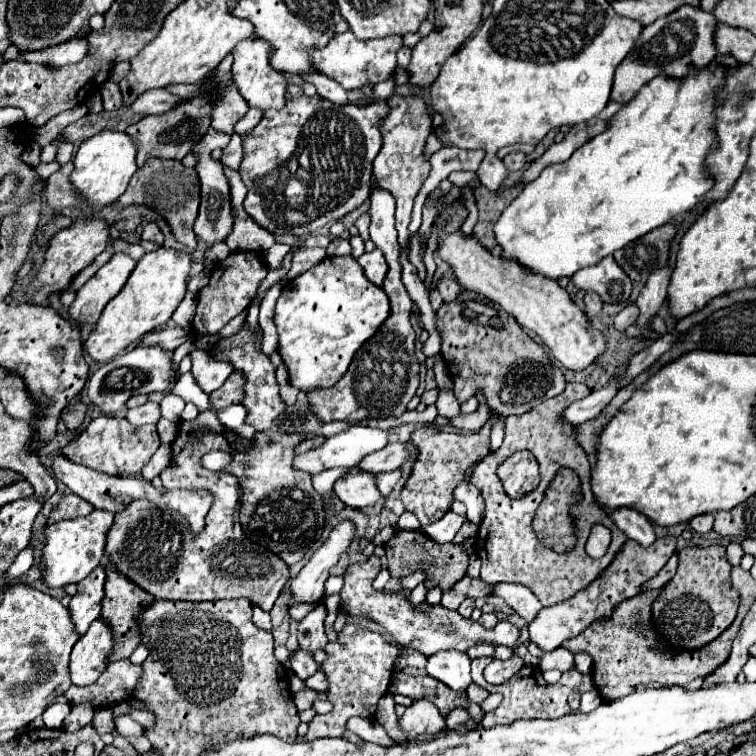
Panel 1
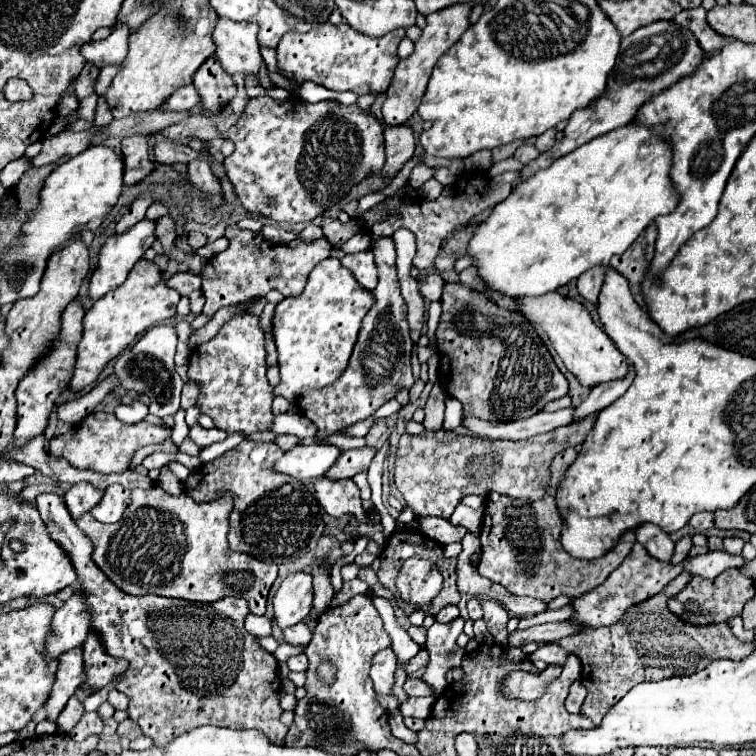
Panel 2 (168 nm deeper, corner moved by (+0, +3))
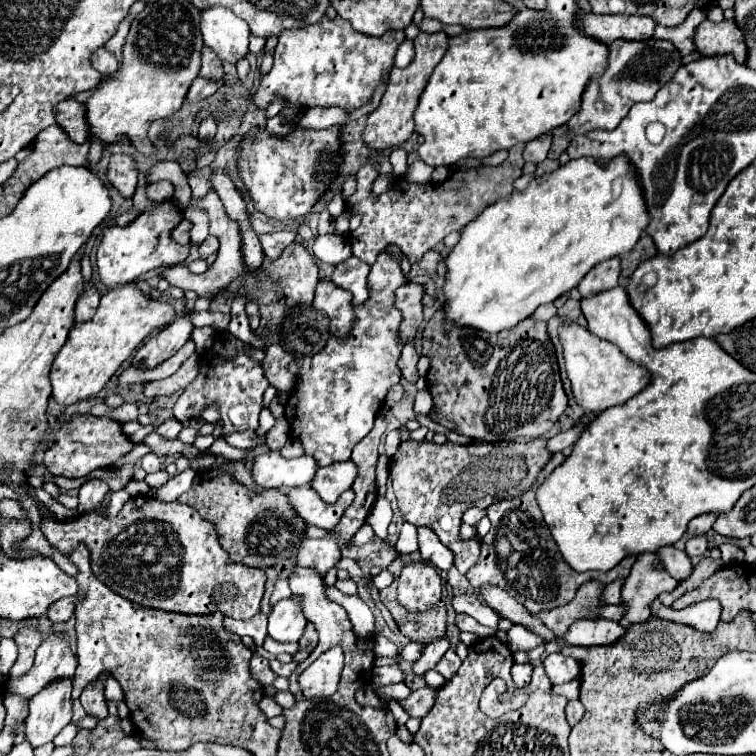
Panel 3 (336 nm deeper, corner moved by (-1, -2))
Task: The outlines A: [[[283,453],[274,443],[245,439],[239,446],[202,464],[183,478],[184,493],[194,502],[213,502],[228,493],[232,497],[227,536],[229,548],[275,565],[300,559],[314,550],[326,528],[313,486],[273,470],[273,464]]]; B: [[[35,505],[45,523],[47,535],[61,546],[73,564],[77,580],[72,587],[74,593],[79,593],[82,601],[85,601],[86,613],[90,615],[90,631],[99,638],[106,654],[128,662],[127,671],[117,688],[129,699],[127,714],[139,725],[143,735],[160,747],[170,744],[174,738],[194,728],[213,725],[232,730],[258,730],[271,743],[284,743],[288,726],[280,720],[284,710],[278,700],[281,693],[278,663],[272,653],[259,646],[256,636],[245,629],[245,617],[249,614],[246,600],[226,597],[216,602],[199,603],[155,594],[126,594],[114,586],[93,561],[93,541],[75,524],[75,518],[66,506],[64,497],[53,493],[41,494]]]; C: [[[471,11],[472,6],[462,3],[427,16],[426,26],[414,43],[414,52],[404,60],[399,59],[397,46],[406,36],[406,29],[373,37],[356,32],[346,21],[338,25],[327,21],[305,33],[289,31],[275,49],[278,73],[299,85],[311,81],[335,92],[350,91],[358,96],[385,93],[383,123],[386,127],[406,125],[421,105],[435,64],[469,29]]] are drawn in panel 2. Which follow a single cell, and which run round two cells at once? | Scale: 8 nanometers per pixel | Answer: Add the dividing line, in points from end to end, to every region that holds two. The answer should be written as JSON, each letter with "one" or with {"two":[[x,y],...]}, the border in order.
{"A":"one","B":"one","C":{"two":[[399,59],[392,76],[385,93]]}}

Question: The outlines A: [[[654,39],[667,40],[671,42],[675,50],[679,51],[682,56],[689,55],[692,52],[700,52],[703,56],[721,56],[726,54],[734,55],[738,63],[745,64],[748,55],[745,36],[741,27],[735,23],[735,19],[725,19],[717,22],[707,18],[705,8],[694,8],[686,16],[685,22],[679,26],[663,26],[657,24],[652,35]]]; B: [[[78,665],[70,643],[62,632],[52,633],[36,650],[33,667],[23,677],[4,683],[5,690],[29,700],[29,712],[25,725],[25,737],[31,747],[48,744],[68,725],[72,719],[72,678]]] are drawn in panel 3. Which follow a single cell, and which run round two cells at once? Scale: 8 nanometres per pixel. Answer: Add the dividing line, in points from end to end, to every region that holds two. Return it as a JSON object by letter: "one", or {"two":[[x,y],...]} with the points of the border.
{"A":{"two":[[706,18],[694,31],[693,43],[697,50]]},"B":{"two":[[71,678],[58,678],[51,681],[28,699]]}}

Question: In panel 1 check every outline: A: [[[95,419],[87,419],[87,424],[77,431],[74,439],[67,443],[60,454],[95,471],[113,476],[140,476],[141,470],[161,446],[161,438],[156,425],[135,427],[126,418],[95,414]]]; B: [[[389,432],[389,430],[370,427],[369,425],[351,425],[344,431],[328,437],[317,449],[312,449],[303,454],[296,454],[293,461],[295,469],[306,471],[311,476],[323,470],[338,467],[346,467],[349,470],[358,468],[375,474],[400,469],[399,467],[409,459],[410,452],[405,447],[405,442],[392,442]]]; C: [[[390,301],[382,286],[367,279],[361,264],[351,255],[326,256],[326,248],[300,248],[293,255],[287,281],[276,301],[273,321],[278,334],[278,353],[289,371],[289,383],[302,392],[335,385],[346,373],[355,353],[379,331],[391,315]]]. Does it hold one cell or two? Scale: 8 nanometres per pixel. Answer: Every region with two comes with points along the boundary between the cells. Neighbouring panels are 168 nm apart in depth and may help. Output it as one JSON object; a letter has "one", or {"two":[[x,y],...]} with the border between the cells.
{"A":"one","B":{"two":[[391,441],[378,451],[370,452],[359,463],[358,467]]},"C":{"two":[[325,255],[319,262],[294,278],[287,280]]}}

